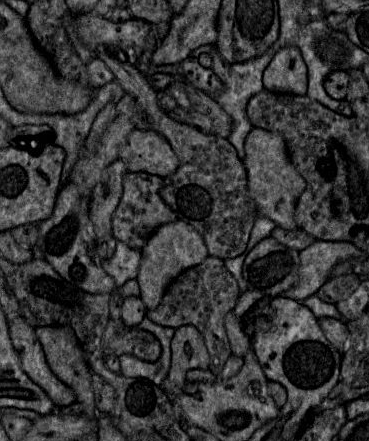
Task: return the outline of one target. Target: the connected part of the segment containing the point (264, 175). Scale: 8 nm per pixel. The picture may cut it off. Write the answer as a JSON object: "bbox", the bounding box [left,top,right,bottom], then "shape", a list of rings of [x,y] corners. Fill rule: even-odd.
{"bbox":[244,127,306,230],"shape":[[[253,127],[245,139],[244,151],[248,192],[258,215],[271,219],[285,230],[296,230],[295,207],[306,183],[290,160],[285,139],[277,132]]]}

